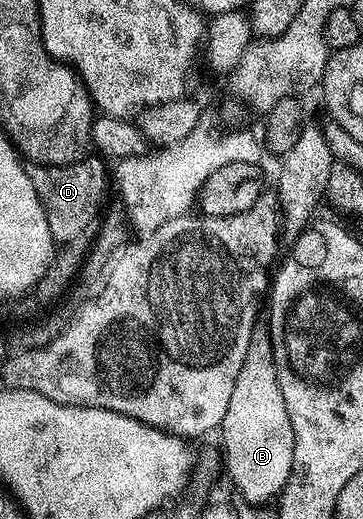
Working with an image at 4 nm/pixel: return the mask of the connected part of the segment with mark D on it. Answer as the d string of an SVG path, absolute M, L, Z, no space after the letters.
M90 156L66 166L36 164L25 166L27 176L43 204L43 212L47 216L47 228L51 232L54 243L73 242L89 225L92 227L98 221L107 202L105 189L108 186L110 189L111 186L110 179L109 182L105 179L104 164L106 165L100 157Z

